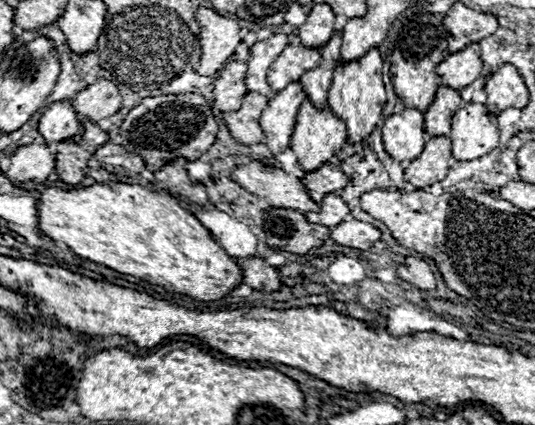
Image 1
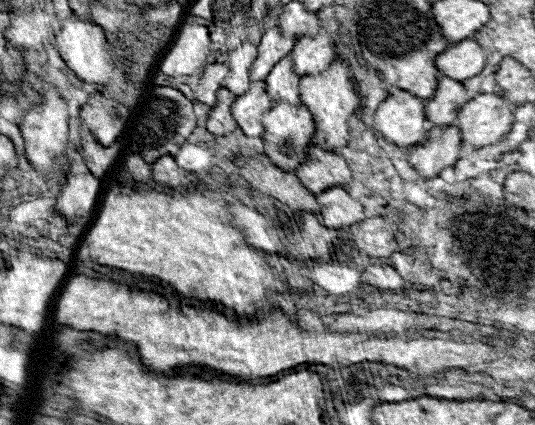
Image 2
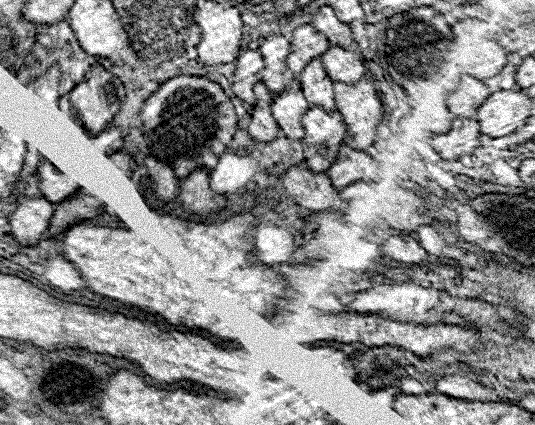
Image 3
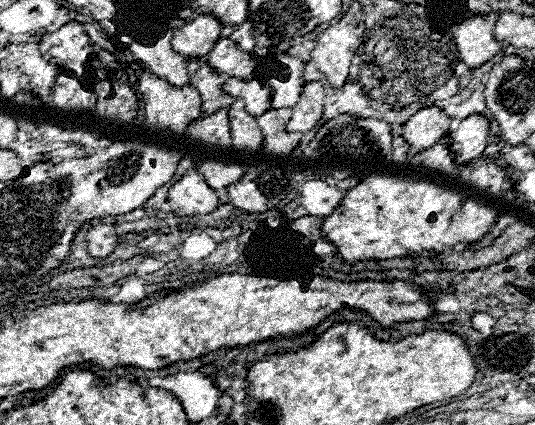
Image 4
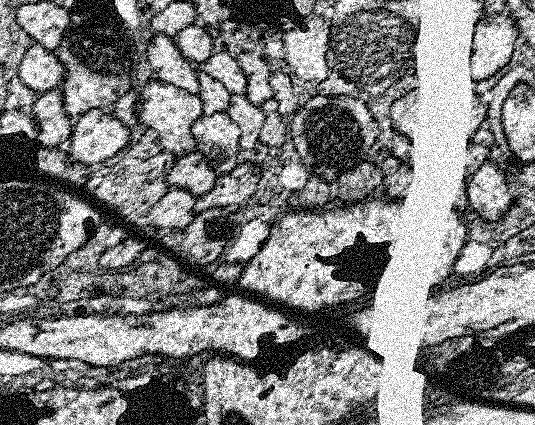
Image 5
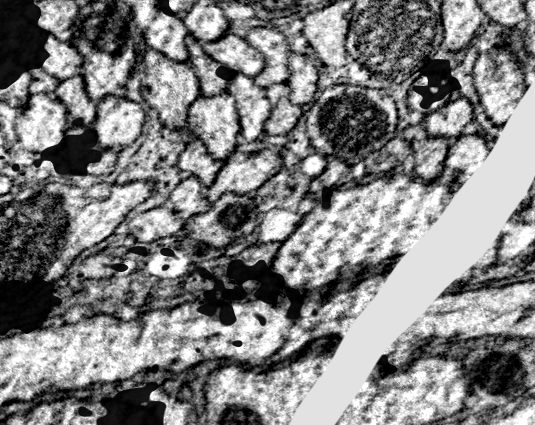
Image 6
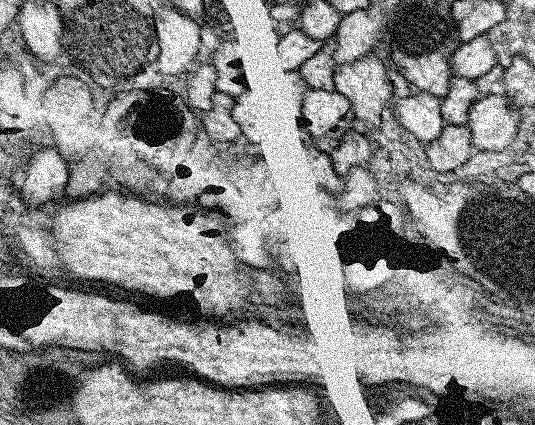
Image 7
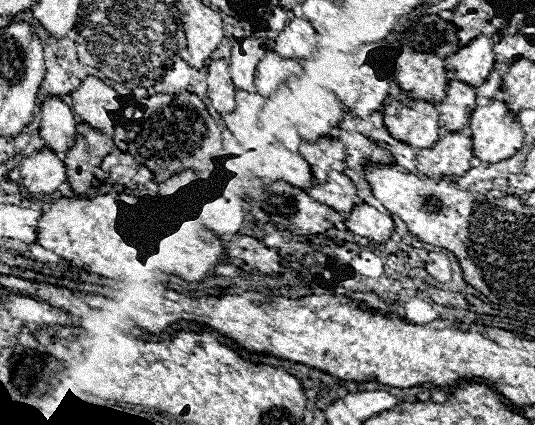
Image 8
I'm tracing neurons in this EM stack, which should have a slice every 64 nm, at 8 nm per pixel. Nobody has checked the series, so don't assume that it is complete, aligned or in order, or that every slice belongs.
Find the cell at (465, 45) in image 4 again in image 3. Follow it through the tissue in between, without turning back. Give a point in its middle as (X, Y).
(94, 19)

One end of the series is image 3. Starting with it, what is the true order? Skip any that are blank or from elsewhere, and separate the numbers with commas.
3, 2, 5, 7, 6, 1, 8, 4

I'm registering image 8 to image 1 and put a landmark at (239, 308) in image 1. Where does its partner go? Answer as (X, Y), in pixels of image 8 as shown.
(241, 294)

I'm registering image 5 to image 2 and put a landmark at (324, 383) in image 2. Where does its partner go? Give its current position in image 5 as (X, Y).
(198, 375)

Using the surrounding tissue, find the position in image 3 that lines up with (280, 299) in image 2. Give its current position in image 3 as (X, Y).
(284, 304)

